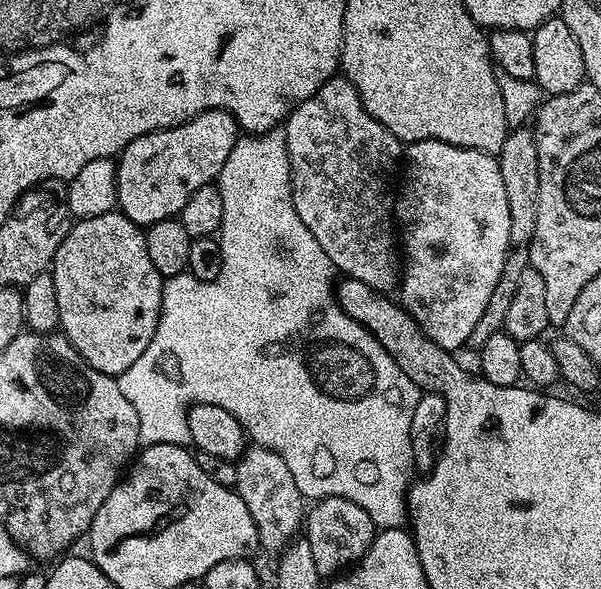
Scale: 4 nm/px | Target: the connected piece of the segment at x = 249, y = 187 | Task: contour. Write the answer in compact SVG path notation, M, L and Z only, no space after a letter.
M274 128L267 131L266 134L238 137L235 148L231 148L231 156L227 156L227 164L223 164L223 172L218 176L215 185L223 196L223 220L221 221L221 229L219 231L219 241L221 243L221 251L223 252L223 272L219 272L219 276L210 282L199 280L194 274L188 272L176 274L174 278L164 279L161 287L159 324L155 328L155 336L151 336L151 344L147 344L147 348L143 351L143 356L139 356L139 360L135 360L135 364L131 364L131 368L127 368L127 372L123 375L125 395L127 396L127 400L131 400L131 404L135 404L135 416L139 416L139 436L141 437L141 442L144 443L145 446L175 444L176 446L188 447L190 445L189 429L187 428L189 407L192 406L194 402L219 404L219 408L227 408L227 412L231 416L235 416L235 420L239 420L239 424L245 430L246 435L248 435L256 445L267 448L279 456L283 456L283 464L287 464L287 468L291 468L291 476L295 476L295 484L299 484L299 492L305 495L306 499L346 498L355 504L359 504L359 508L363 508L363 512L367 512L367 516L371 516L374 527L380 528L381 530L396 530L404 527L407 522L407 495L409 493L411 479L414 477L412 474L415 474L413 453L411 452L411 415L415 412L415 404L419 404L422 391L417 389L417 385L413 383L411 376L407 376L407 372L403 372L403 368L399 368L399 364L395 364L395 360L382 348L379 344L379 340L375 338L373 333L363 324L356 322L351 316L347 316L347 312L343 312L343 308L337 303L335 277L333 278L333 274L335 275L333 261L329 259L327 252L323 252L323 248L319 248L319 240L315 240L315 236L311 236L307 224L303 224L303 220L299 220L299 212L295 212L293 185L291 184L291 168L289 167L289 153L287 152L287 144L285 143L284 129Z

